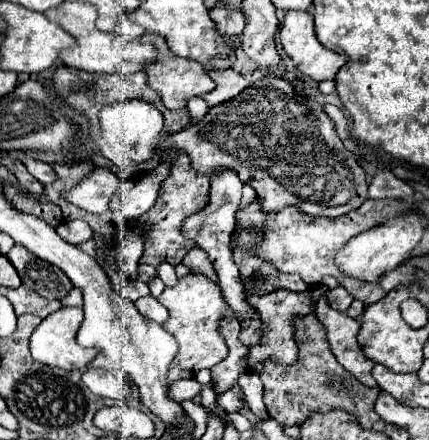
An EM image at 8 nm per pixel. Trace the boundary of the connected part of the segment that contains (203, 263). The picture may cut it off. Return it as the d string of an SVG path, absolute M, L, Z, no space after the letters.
M193 248L193 250L189 250L189 252L185 254L185 258L183 258L183 264L185 264L191 272L195 272L195 274L203 274L203 276L211 278L213 282L217 282L217 272L215 272L215 268L211 266L207 254L205 254L201 248Z

